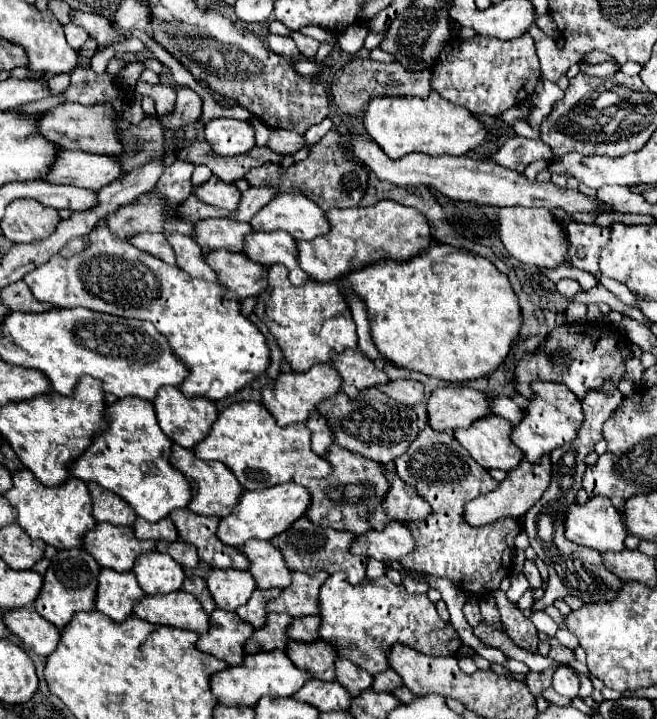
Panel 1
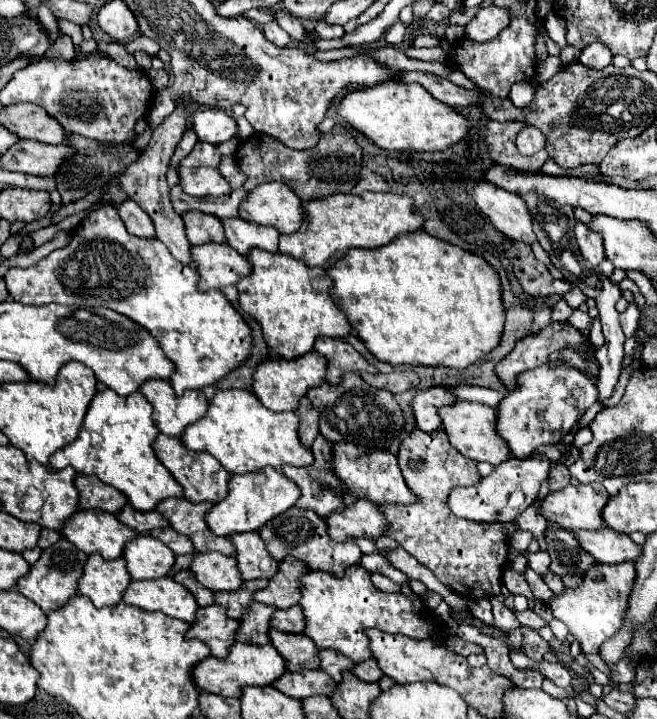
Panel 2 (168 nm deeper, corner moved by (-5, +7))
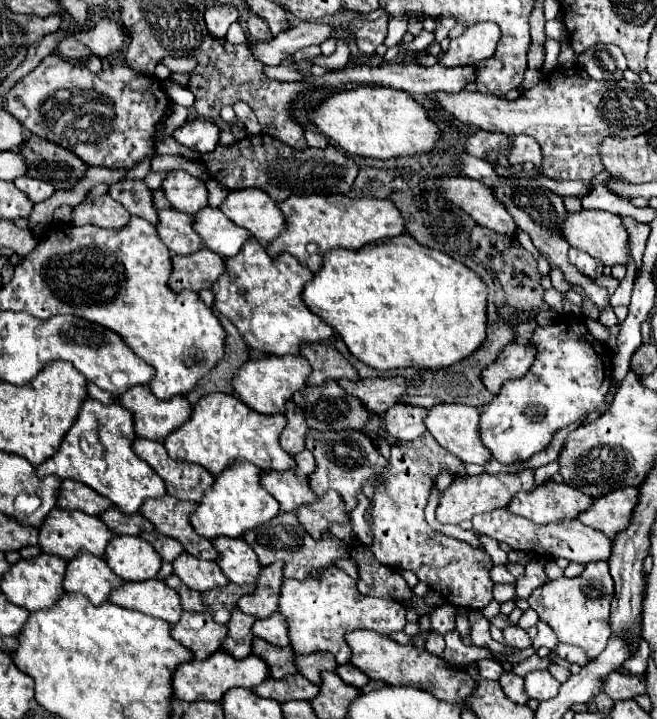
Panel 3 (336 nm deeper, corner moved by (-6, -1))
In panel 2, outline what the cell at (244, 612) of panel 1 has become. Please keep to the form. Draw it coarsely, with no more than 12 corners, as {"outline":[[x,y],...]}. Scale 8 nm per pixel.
{"outline":[[268,580],[244,582],[236,592],[216,592],[216,604],[230,618],[248,612],[254,594]]}

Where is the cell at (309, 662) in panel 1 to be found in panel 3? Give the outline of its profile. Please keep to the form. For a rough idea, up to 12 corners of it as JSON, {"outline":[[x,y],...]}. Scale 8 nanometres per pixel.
{"outline":[[253,638],[253,654],[273,678],[295,674],[293,650]]}

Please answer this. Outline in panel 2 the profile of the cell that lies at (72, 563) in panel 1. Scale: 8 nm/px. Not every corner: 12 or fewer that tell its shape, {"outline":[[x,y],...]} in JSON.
{"outline":[[60,538],[18,590],[46,614],[78,594],[86,552]]}

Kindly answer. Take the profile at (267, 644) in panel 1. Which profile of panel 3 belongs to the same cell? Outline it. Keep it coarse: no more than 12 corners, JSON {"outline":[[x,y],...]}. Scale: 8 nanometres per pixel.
{"outline":[[233,608],[223,650],[233,658],[251,654],[255,618]]}

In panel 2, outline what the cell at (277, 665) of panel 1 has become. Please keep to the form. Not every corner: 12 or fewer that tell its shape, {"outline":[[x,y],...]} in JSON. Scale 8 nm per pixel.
{"outline":[[234,642],[194,666],[200,690],[240,698],[286,672],[272,644]]}

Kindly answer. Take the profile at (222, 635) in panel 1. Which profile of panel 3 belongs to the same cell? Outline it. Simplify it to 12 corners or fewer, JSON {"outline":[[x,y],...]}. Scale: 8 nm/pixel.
{"outline":[[189,612],[171,626],[171,636],[187,646],[195,660],[205,660],[227,636],[205,612],[205,624],[193,630]]}

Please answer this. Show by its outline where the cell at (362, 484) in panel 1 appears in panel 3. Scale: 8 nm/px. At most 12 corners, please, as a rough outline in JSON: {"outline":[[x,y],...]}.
{"outline":[[309,450],[293,456],[289,472],[261,470],[261,486],[281,510],[293,512],[317,500],[309,488],[315,458]]}

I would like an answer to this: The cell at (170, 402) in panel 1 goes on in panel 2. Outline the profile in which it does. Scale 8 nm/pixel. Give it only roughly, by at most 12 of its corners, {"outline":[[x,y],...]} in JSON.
{"outline":[[148,380],[140,392],[154,422],[182,436],[208,414],[204,392],[176,396],[168,380]]}

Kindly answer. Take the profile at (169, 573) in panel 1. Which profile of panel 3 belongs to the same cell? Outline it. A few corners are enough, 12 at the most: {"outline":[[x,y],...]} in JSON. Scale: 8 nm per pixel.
{"outline":[[113,536],[105,562],[127,582],[155,578],[161,556],[139,536]]}

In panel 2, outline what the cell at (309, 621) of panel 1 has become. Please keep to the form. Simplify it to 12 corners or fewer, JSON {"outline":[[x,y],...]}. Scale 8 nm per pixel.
{"outline":[[300,606],[276,610],[272,628],[282,632],[304,630]]}

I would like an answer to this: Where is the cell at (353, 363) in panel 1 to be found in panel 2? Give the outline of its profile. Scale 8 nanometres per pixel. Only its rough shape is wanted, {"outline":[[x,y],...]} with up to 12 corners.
{"outline":[[318,338],[314,350],[328,360],[326,380],[344,372],[372,372],[360,352],[340,338]]}

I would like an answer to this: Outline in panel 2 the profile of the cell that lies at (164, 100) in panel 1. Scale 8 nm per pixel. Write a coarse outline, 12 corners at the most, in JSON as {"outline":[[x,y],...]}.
{"outline":[[97,41],[98,51],[131,70],[140,70],[135,58],[120,43]]}

